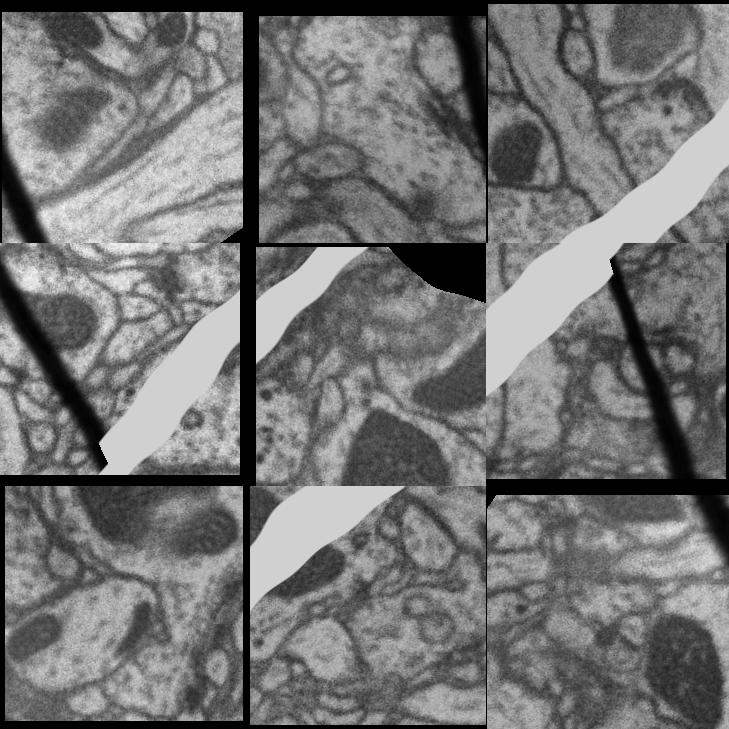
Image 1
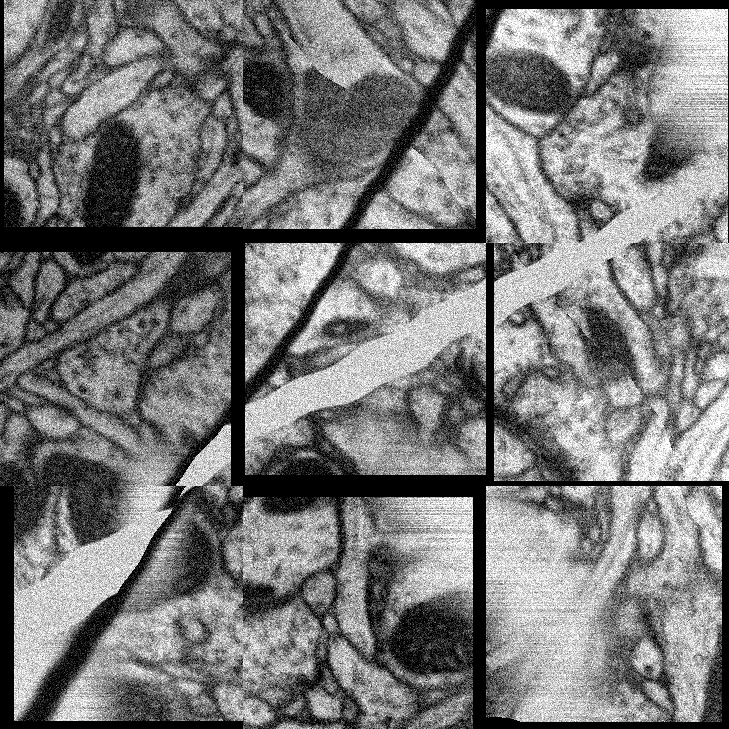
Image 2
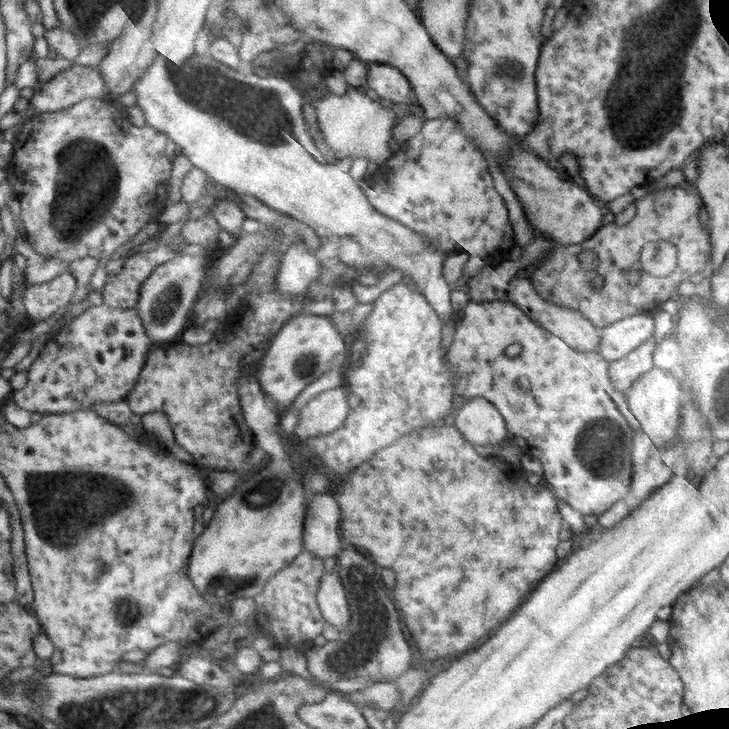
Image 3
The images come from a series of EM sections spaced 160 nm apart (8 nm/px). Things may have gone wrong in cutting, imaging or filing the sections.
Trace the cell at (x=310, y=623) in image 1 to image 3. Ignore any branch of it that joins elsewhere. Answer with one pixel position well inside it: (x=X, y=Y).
(x=723, y=188)

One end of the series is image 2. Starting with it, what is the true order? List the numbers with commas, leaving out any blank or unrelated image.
2, 1, 3

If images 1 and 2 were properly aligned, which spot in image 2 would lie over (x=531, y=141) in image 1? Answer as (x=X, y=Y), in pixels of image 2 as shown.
(x=517, y=98)

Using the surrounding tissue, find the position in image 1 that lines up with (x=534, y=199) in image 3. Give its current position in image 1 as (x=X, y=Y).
(x=425, y=495)

